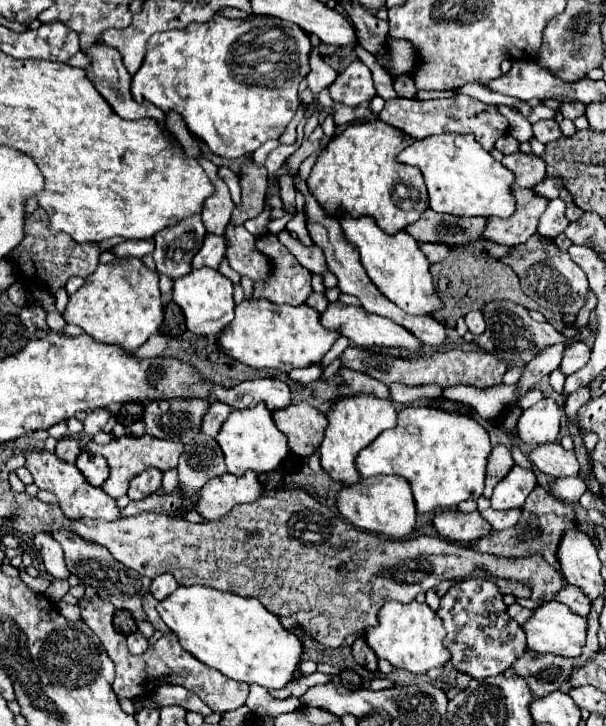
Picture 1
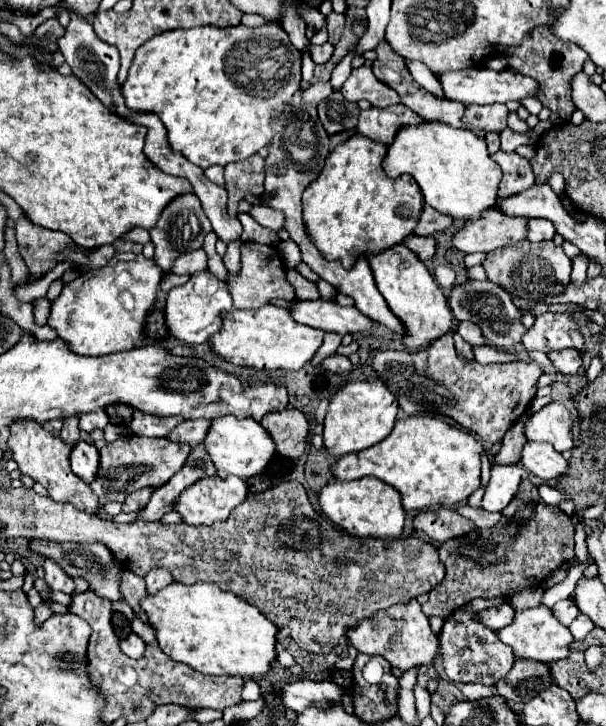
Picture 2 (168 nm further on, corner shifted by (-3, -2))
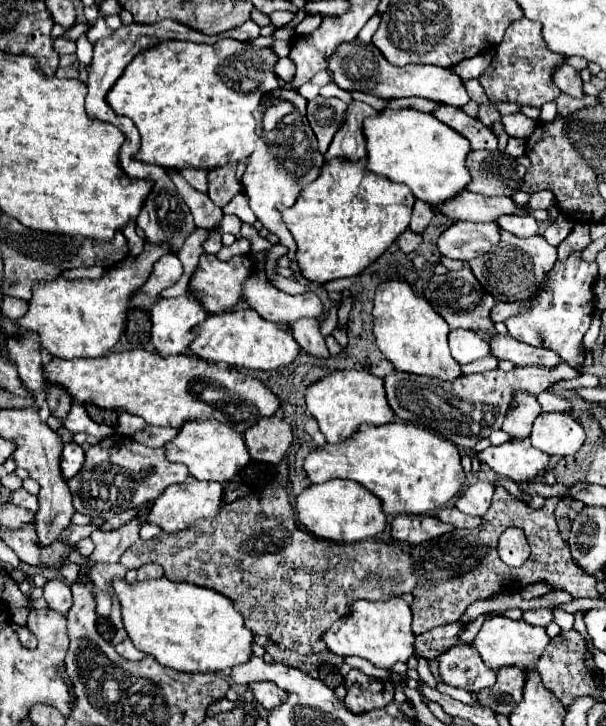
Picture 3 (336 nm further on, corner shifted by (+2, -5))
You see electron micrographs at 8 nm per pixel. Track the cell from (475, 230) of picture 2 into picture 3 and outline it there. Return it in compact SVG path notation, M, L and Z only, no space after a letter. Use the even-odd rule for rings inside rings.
M455 222L437 240L441 256L469 262L471 258L489 252L499 242L499 226L495 222Z

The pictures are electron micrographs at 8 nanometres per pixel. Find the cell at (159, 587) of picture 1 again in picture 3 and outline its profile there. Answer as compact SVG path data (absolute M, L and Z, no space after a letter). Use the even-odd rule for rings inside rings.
M143 564L137 570L139 580L153 580L153 578L163 578L163 568L159 564Z

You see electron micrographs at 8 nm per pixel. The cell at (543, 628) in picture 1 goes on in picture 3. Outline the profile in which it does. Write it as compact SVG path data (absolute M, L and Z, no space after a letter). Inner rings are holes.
M487 618L479 630L479 634L473 640L473 646L477 648L479 656L483 658L483 664L491 666L493 670L499 670L503 666L533 666L539 656L543 654L545 646L549 644L549 636L545 634L545 628L531 626L523 620L509 620L509 618Z

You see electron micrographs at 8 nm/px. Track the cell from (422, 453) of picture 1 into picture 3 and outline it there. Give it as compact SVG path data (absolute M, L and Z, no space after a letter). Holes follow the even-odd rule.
M391 422L383 426L363 424L347 442L325 442L321 448L307 454L303 470L311 484L333 478L359 482L371 494L381 498L381 506L387 516L431 514L451 502L465 482L459 450L441 436L405 422Z

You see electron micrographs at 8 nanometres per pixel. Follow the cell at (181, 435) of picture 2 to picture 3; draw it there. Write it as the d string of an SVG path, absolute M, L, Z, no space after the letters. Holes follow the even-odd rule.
M143 426L143 430L139 430L139 434L133 434L131 438L135 438L137 442L143 442L145 446L151 448L163 448L171 438L175 438L179 430L177 428L161 428L161 426Z

